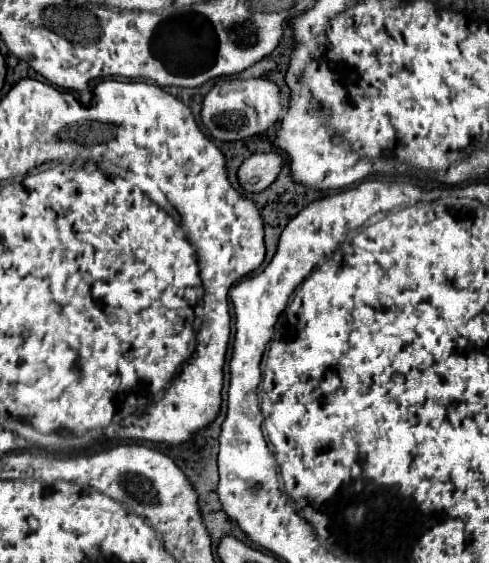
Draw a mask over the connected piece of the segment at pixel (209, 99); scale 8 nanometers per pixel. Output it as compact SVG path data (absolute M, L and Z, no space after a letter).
M232 78L232 80L218 80L214 88L206 94L202 104L202 122L208 128L212 138L224 142L236 142L244 138L252 138L270 130L280 116L284 114L280 88L268 78Z

